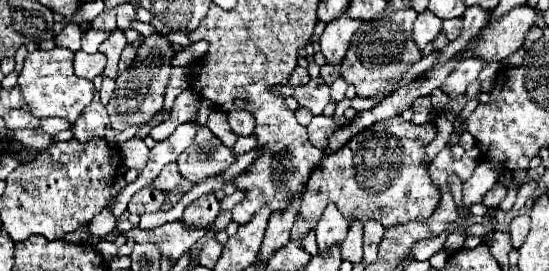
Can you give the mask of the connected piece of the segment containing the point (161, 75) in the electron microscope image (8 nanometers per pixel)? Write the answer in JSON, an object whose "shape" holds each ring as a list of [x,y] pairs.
{"shape":[[[165,36],[145,38],[133,64],[115,80],[115,92],[111,102],[107,104],[111,128],[125,130],[129,126],[147,124],[163,108],[163,96],[165,96],[165,86],[169,82],[169,74],[171,74],[173,54],[175,54],[173,44]]]}

